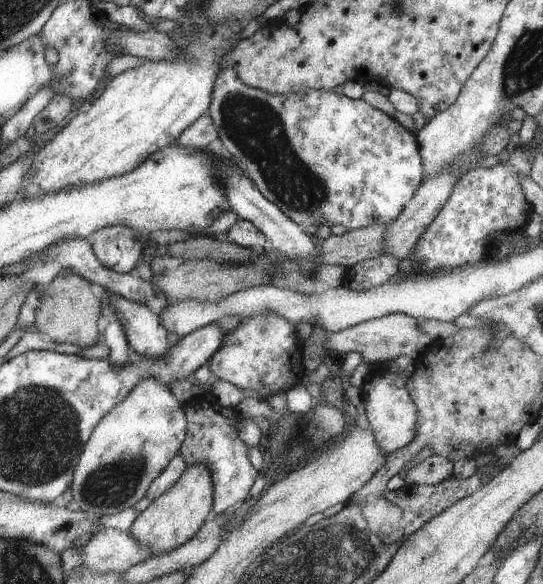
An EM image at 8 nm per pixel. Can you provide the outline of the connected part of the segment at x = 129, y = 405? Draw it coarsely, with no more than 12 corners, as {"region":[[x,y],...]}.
{"region":[[140,379],[80,449],[91,516],[143,499],[186,437],[181,405]]}

